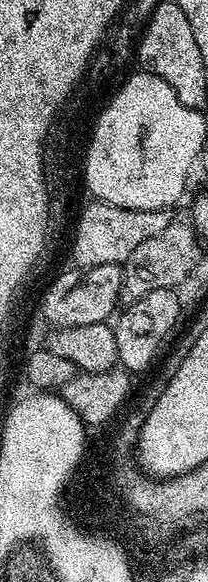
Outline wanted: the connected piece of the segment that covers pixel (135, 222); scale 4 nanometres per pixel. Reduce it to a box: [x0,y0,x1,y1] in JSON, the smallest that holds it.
[71,200,171,268]

